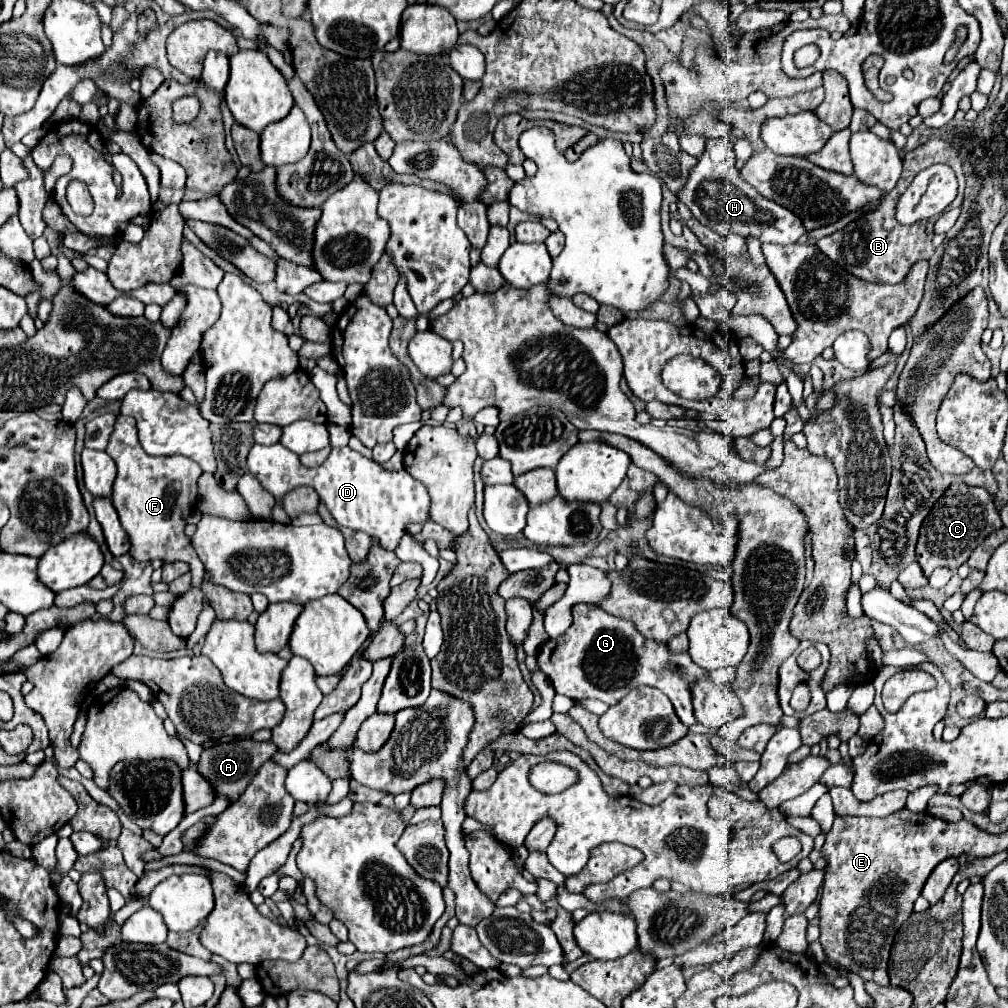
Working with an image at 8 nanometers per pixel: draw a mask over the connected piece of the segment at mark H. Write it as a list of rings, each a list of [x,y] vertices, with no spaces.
[[[727,138],[707,140],[705,154],[693,166],[685,186],[675,196],[693,212],[693,216],[701,224],[709,226],[719,236],[741,234],[741,236],[753,236],[761,244],[773,242],[773,244],[787,246],[787,244],[795,244],[805,234],[801,220],[793,212],[775,204],[773,200],[767,200],[739,176],[735,168],[733,144]]]

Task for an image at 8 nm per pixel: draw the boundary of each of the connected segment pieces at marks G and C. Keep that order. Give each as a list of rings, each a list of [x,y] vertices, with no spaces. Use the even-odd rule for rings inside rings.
[[[577,604],[573,608],[573,624],[567,628],[563,636],[557,638],[555,646],[545,644],[539,652],[539,666],[549,676],[557,694],[569,696],[573,700],[581,698],[597,698],[605,704],[615,704],[621,700],[631,688],[641,684],[649,684],[659,688],[675,706],[679,720],[685,726],[695,724],[693,716],[693,702],[691,702],[691,684],[697,678],[705,676],[687,652],[671,652],[667,644],[657,644],[645,640],[633,622],[611,616],[597,608],[595,604]],[[667,662],[677,662],[683,666],[683,674],[675,676],[665,670]]]
[[[955,482],[939,498],[939,502],[933,506],[921,526],[917,542],[917,562],[923,568],[925,576],[931,576],[935,568],[957,570],[961,564],[967,562],[971,552],[997,528],[1001,528],[1001,518],[987,490]]]

